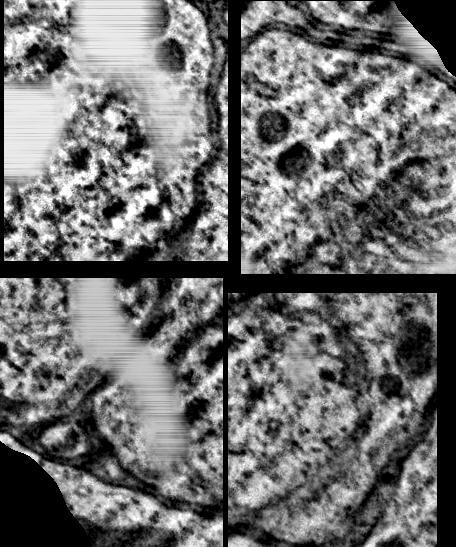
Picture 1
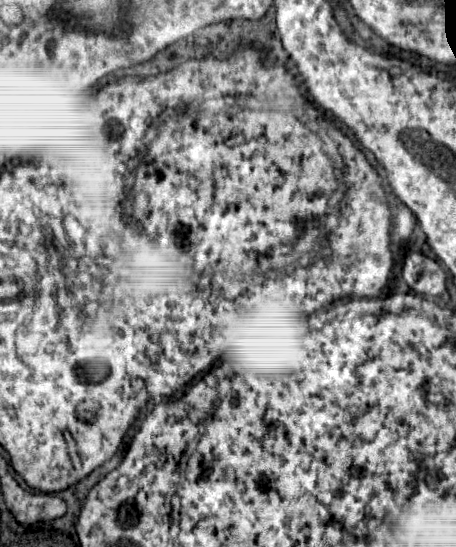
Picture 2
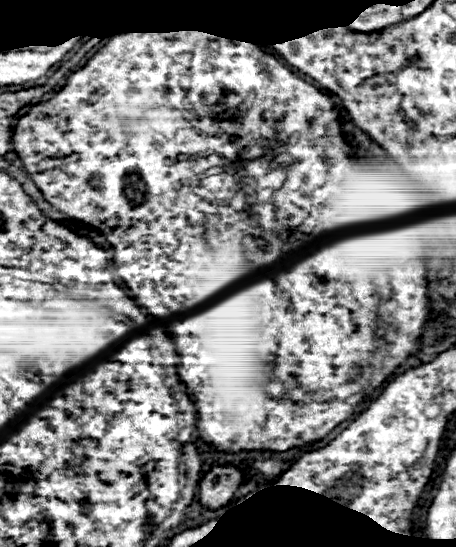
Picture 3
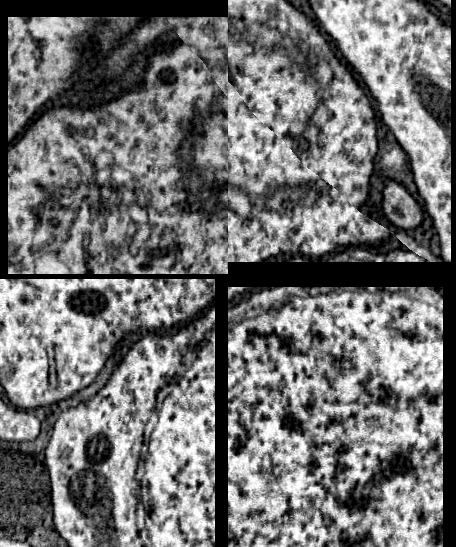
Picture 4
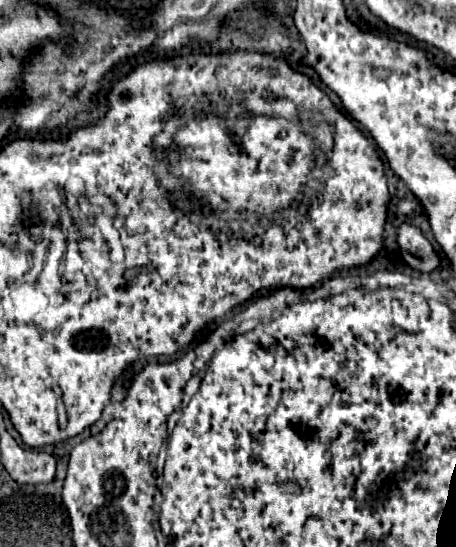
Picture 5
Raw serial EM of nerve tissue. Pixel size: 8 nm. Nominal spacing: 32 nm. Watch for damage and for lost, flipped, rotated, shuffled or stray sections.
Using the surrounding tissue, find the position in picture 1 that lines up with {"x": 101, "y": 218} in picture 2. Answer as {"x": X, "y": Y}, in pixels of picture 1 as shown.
{"x": 347, "y": 307}

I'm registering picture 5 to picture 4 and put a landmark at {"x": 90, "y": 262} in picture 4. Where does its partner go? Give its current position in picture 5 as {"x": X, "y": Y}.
{"x": 67, "y": 289}

